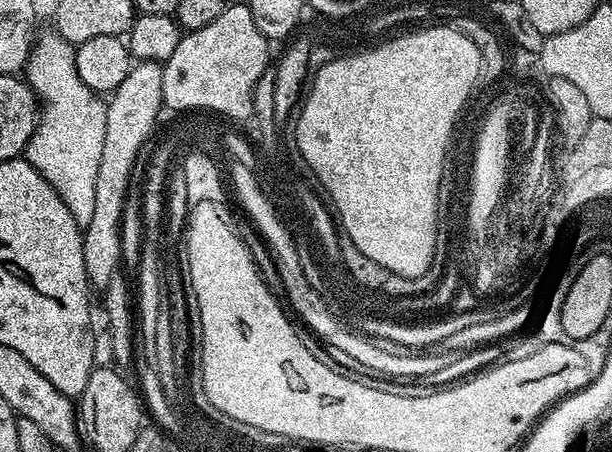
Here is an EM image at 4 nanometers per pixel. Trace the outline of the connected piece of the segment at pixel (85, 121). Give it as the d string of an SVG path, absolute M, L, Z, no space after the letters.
M55 33L40 35L35 40L26 64L26 82L36 92L42 108L40 122L26 148L27 161L37 167L51 187L60 194L62 201L66 201L74 221L81 225L88 223L90 217L94 217L94 185L98 181L98 161L102 161L102 140L106 138L108 109L105 100L97 92L82 85L82 77L78 77L76 47Z

